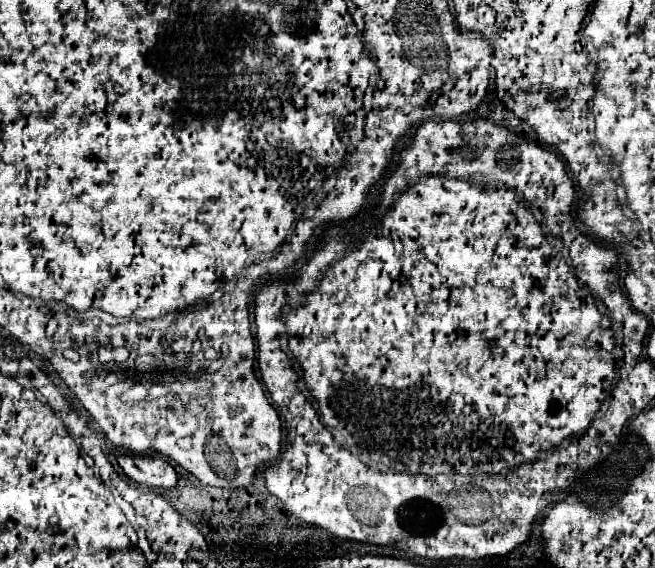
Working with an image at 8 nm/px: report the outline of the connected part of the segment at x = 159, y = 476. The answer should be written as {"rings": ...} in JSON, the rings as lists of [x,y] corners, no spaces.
{"rings":[[[118,456],[116,458],[128,478],[138,484],[158,486],[158,488],[174,488],[178,478],[174,468],[164,458],[142,458],[142,456]]]}

